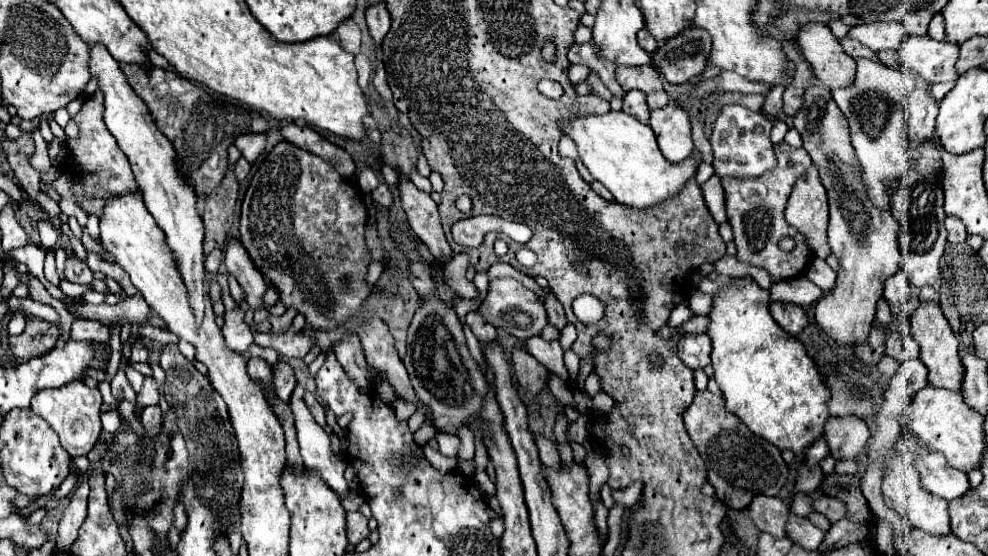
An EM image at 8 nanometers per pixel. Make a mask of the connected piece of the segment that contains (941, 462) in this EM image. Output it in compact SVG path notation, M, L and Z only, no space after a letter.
M906 427L902 429L902 435L896 441L896 449L900 453L914 453L918 457L918 461L914 465L918 465L922 489L926 489L946 501L962 497L970 489L966 473L962 473L962 471L958 473L958 469L954 469L946 463L942 453L922 445L918 441L918 437L914 437L914 433L910 433L910 429L906 429Z

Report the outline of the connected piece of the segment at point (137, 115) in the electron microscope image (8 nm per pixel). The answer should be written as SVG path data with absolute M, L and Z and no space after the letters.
M96 45L94 49L90 49L90 71L92 71L92 77L98 79L98 89L104 93L104 99L106 99L104 123L132 165L132 171L134 171L138 189L144 197L146 209L154 215L158 227L166 233L166 243L170 245L176 257L178 269L182 273L182 279L190 295L190 305L200 323L204 315L206 273L204 273L204 253L202 253L204 225L202 225L201 216L196 211L196 193L180 177L176 169L176 153L174 153L172 143L158 131L158 127L154 125L150 117L148 107L130 89L122 69L118 67L118 61L108 53L104 45Z

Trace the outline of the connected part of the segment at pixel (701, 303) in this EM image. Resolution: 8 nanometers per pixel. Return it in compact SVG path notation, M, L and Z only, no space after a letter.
M696 291L696 293L690 297L688 307L692 309L694 315L708 315L710 309L712 309L712 297L710 297L710 295L704 295L704 293L700 293L700 291Z

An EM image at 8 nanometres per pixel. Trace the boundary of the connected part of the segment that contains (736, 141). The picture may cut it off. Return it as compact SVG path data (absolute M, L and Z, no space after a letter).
M724 105L710 137L712 151L714 151L714 171L720 177L732 175L732 177L758 177L764 171L772 169L776 165L772 141L770 141L770 129L772 121L760 113L750 111L742 105Z

